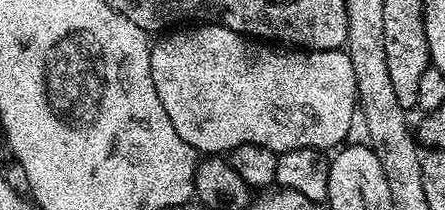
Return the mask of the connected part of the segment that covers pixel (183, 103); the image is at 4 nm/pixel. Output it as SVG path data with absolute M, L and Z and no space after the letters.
M211 23L180 27L161 37L164 38L152 45L150 55L154 91L158 91L162 108L170 123L174 123L174 131L197 154L224 155L242 143L270 147L277 155L302 147L332 151L349 140L352 120L358 117L358 102L353 64L344 49L305 51L299 47L273 47L230 31L225 25Z

